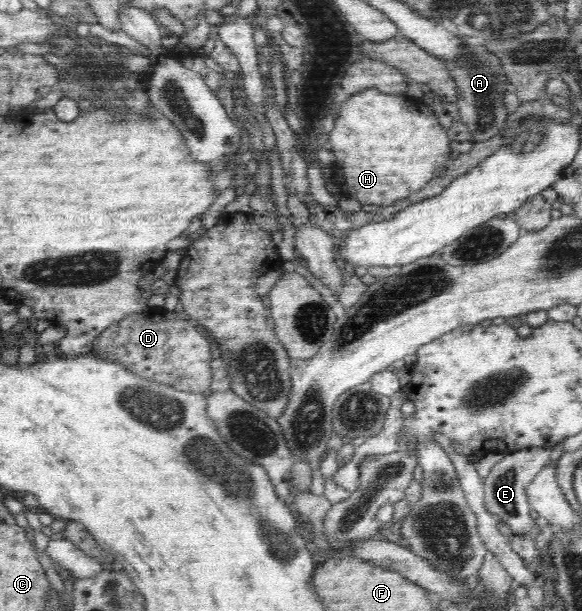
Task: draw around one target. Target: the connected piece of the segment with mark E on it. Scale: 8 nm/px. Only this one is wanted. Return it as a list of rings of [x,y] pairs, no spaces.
[[[530,446],[527,449],[520,449],[515,453],[507,454],[501,461],[496,463],[489,475],[483,479],[484,483],[484,505],[486,510],[495,517],[500,517],[513,529],[515,535],[529,536],[535,541],[540,534],[541,528],[533,517],[530,517],[532,508],[528,503],[526,495],[527,487],[535,480],[547,464],[550,463],[551,448],[540,448]]]

